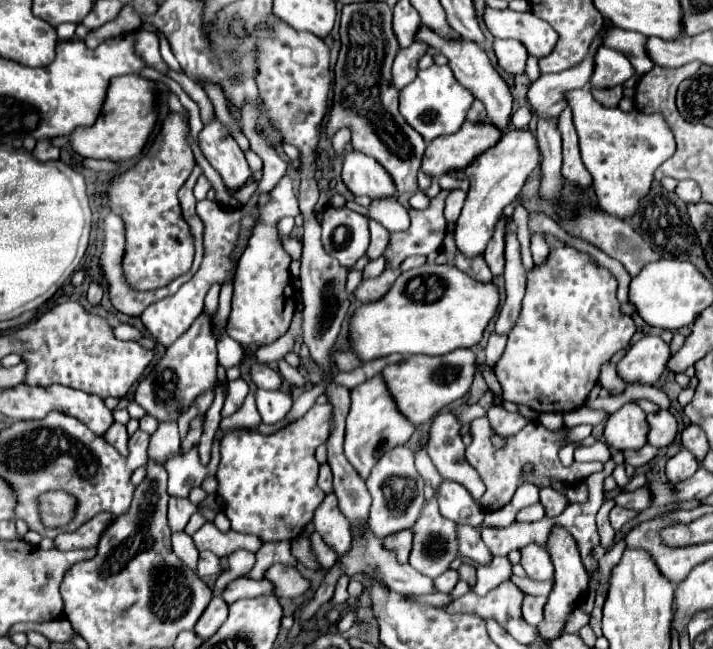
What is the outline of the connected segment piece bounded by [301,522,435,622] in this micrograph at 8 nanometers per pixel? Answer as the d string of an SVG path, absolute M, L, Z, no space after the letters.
M367 522L357 524L357 528L353 528L351 536L353 536L351 548L347 550L347 554L345 554L343 558L337 560L337 564L335 564L333 568L327 570L327 574L325 574L321 586L315 590L315 596L313 596L311 600L307 600L307 604L305 604L303 612L301 612L301 622L303 622L303 620L309 620L323 604L327 604L327 602L333 598L333 590L335 590L335 586L337 586L337 580L343 576L343 572L345 572L345 576L349 576L349 578L353 578L353 576L357 576L357 574L363 574L363 576L375 576L375 574L377 574L377 578L379 578L389 590L399 592L399 594L431 594L431 592L435 592L433 580L427 578L427 576L421 576L419 572L415 572L415 568L411 568L409 564L399 564L399 562L397 562L397 554L395 554L393 550L387 550L387 548L383 546L381 538L371 532L371 528L369 528Z

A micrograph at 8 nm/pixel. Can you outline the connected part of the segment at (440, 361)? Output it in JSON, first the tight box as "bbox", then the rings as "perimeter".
{"bbox":[381,348,477,424],"perimeter":[[[457,348],[443,356],[409,356],[399,364],[387,366],[381,374],[389,386],[389,392],[397,400],[399,410],[415,424],[429,422],[435,414],[439,414],[451,402],[463,398],[473,382],[477,368],[477,356],[471,348]]]}

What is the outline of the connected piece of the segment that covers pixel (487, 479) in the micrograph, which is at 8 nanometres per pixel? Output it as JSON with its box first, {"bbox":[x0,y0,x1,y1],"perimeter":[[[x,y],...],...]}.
{"bbox":[467,418,603,510],"perimeter":[[[477,418],[471,422],[469,426],[469,434],[473,438],[473,442],[467,446],[467,462],[479,472],[483,484],[487,486],[485,494],[481,496],[481,508],[483,510],[499,510],[503,508],[515,494],[517,486],[523,484],[523,478],[521,478],[521,470],[525,464],[533,464],[533,476],[529,478],[531,484],[537,484],[537,486],[551,486],[551,480],[557,478],[561,482],[567,482],[567,484],[577,484],[581,480],[585,480],[589,474],[593,472],[601,472],[603,470],[603,462],[573,462],[569,468],[565,468],[561,462],[559,462],[559,448],[563,446],[563,430],[559,432],[551,432],[547,430],[545,426],[541,424],[527,424],[521,432],[517,432],[515,436],[509,436],[507,438],[507,446],[501,448],[501,450],[495,450],[493,444],[491,444],[491,436],[495,434],[487,422],[487,418]]]}

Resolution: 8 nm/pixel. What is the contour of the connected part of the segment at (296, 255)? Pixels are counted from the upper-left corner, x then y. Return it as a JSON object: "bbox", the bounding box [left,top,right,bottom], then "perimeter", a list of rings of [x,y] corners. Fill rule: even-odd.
{"bbox":[283,235,302,260],"perimeter":[[[291,235],[283,237],[283,248],[293,260],[300,260],[302,254],[302,243]]]}

